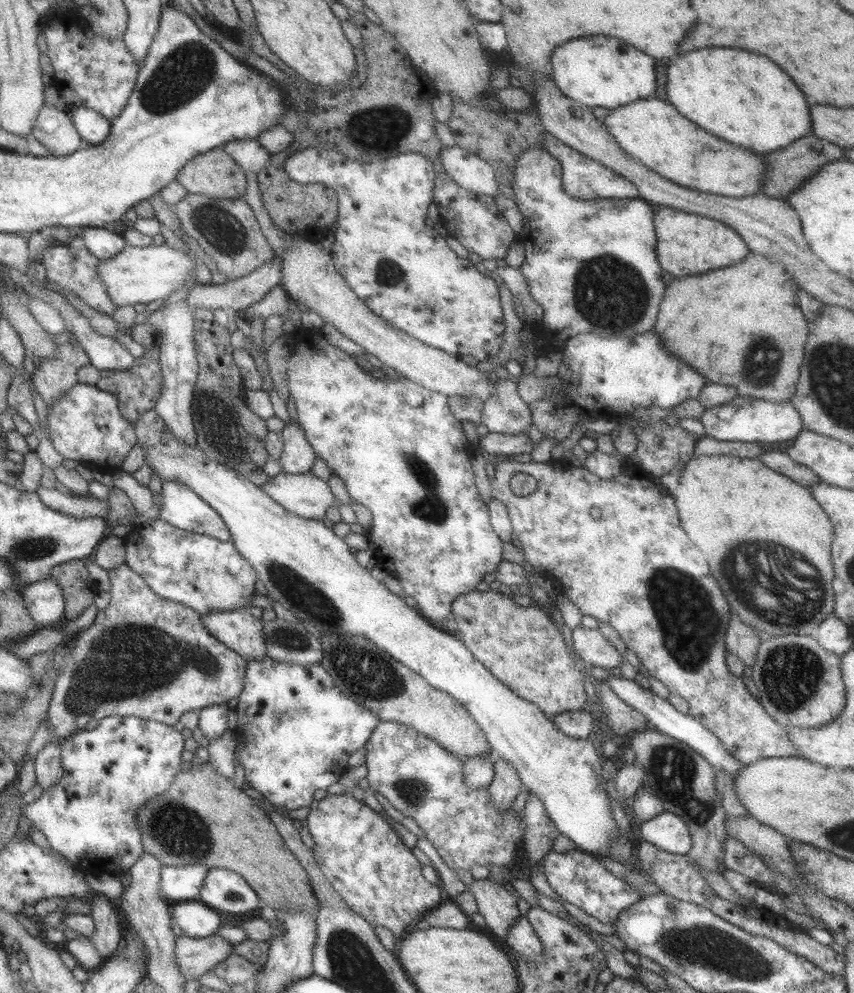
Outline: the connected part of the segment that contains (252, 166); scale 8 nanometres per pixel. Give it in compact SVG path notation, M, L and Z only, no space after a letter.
M234 139L223 142L221 147L245 170L260 174L272 153L258 144L256 139Z

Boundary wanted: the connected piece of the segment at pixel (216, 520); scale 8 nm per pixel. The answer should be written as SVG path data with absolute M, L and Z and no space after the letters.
M175 479L167 480L163 483L161 495L163 496L163 503L161 504L159 516L167 525L195 534L204 534L216 538L220 542L230 542L232 540L230 531L228 531L228 527L226 527L218 512L183 482Z

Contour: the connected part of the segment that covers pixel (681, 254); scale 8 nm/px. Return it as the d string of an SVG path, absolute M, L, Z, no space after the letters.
M664 206L656 212L653 220L656 236L656 254L662 270L667 276L692 276L705 272L736 265L750 253L743 238L728 225L706 218L700 214L692 214L685 210L676 210Z

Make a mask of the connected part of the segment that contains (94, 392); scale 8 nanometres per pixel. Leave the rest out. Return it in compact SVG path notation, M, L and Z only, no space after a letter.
M76 383L74 387L70 387L70 390L64 392L58 402L54 405L48 405L47 415L46 430L48 430L50 442L54 445L54 450L61 454L64 459L88 465L103 474L113 475L120 471L124 460L137 444L136 429L120 414L116 396L98 389L95 385Z

